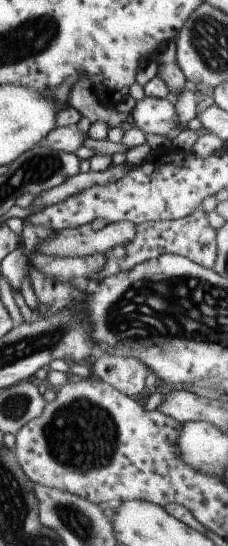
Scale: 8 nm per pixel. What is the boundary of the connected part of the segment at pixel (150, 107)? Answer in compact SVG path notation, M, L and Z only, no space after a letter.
M147 95L135 101L130 112L133 125L144 134L162 134L165 136L178 124L173 103L168 99L153 98Z

